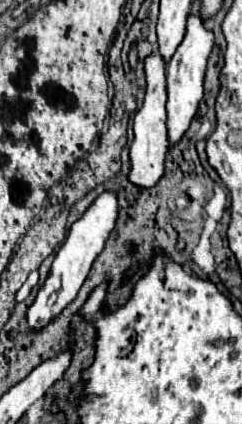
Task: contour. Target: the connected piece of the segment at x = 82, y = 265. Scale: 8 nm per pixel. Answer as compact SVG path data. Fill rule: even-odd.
M104 190L88 206L88 210L82 214L82 218L72 224L58 256L54 258L52 272L50 272L48 280L42 284L34 304L28 308L28 316L26 316L28 328L32 328L32 330L44 328L52 318L56 318L76 298L80 286L84 284L84 280L88 276L92 262L96 260L96 256L104 248L104 242L110 236L110 232L116 224L116 218L118 218L118 192L116 190Z

